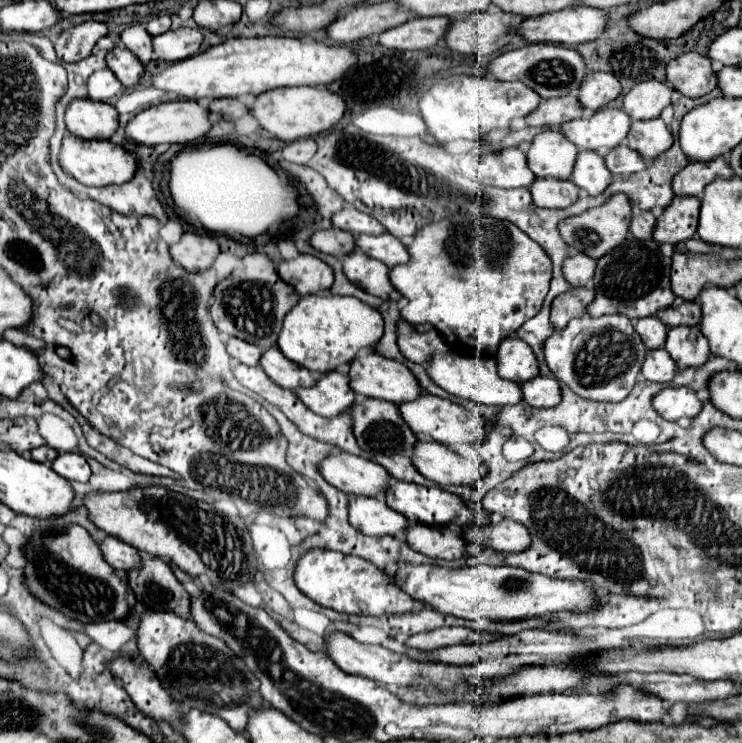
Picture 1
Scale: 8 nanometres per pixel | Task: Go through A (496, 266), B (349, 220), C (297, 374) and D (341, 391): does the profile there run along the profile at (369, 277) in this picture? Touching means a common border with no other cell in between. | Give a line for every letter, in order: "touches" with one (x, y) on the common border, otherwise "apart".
A: touches (393, 284)
B: apart
C: apart
D: apart

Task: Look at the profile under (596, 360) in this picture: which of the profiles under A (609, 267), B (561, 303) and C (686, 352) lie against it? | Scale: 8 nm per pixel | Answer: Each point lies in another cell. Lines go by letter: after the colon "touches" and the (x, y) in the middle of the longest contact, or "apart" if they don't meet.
A: touches (610, 314)
B: touches (569, 320)
C: apart

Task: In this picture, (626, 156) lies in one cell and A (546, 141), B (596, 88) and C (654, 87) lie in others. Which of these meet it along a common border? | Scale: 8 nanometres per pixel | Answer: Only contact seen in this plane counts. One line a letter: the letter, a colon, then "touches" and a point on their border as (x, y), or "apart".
A: apart
B: apart
C: apart

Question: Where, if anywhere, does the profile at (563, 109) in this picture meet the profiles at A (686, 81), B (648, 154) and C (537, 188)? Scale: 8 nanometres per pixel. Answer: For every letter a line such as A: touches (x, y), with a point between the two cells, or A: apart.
A: apart
B: apart
C: apart

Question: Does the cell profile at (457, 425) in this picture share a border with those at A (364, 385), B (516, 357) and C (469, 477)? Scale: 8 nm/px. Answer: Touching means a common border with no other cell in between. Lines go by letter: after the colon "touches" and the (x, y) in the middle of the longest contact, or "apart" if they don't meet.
A: touches (410, 400)
B: apart
C: touches (433, 440)

